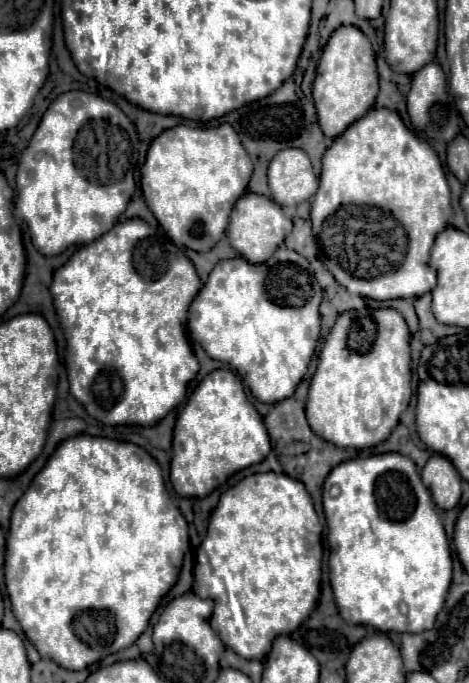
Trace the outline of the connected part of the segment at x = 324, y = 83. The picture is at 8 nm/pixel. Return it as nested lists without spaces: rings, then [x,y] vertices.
[[[338,27],[326,43],[312,87],[312,97],[318,111],[318,123],[326,137],[342,135],[358,117],[364,117],[378,95],[378,71],[368,37],[356,27]]]

